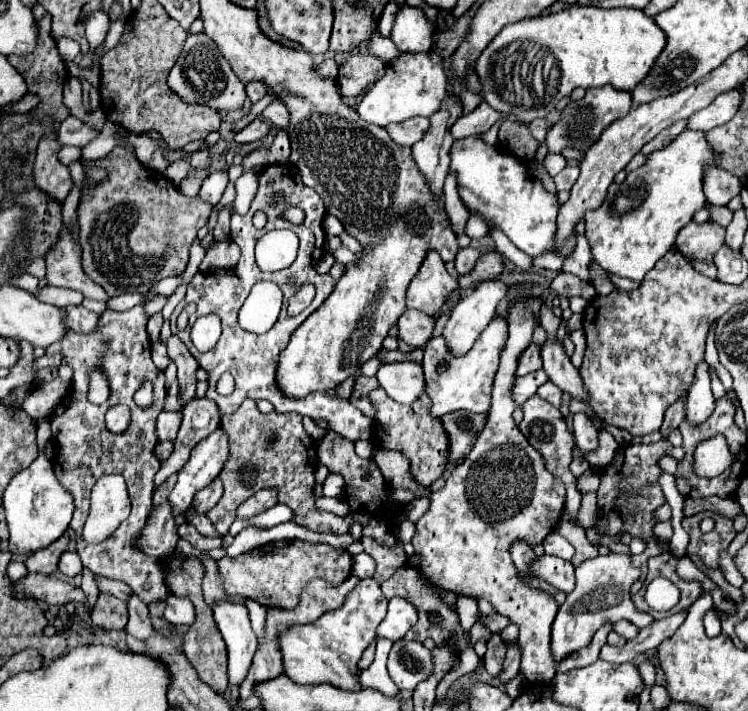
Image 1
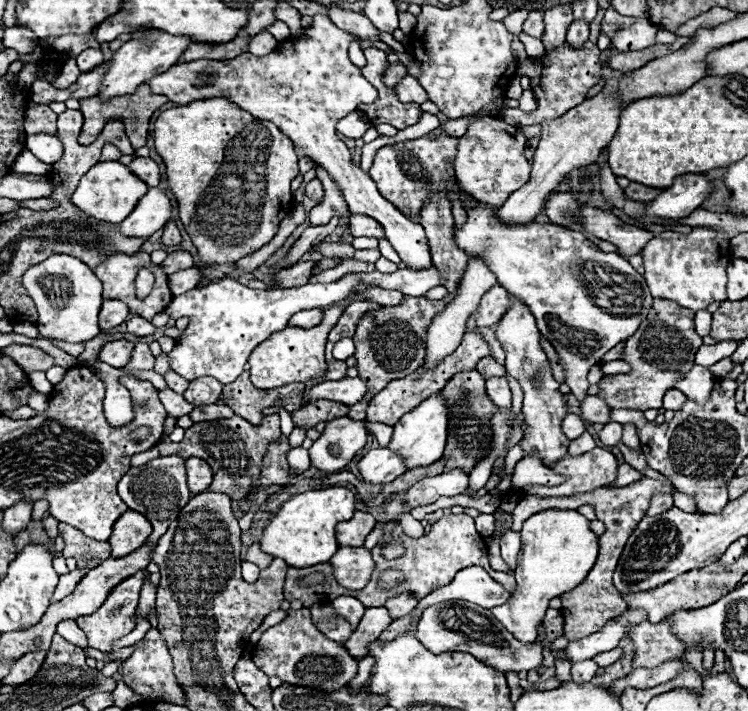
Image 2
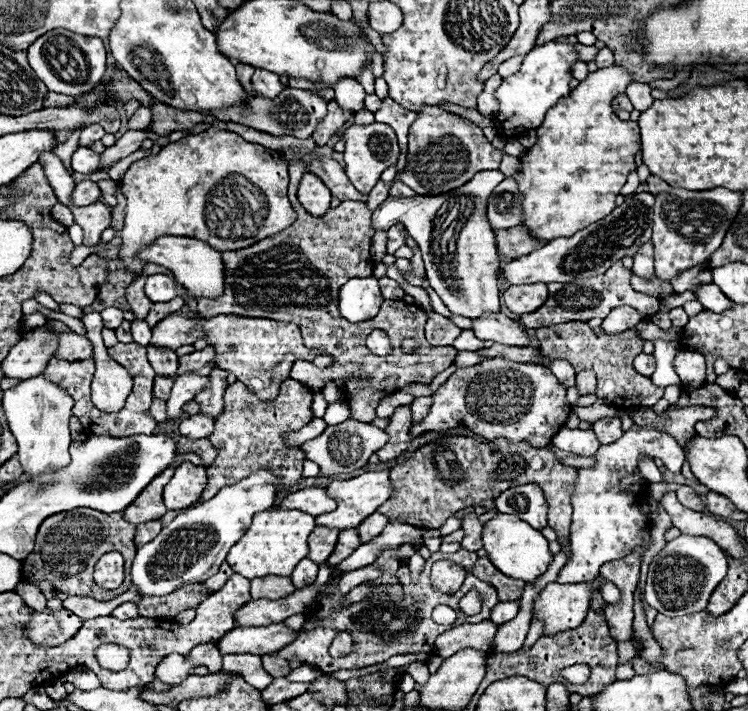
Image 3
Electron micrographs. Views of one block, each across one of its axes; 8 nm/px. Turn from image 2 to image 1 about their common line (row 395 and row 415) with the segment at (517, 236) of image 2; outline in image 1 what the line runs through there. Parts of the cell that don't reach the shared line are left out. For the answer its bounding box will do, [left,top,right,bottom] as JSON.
[572,412,596,452]

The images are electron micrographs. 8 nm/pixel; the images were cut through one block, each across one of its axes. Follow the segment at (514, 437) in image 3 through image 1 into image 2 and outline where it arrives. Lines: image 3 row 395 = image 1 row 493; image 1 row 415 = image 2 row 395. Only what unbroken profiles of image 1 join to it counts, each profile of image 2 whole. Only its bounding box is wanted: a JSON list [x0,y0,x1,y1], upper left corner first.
[486,376,512,408]

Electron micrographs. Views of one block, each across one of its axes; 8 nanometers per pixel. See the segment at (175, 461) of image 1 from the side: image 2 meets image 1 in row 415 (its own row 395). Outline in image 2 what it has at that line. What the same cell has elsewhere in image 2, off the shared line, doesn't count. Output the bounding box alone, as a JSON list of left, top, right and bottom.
[184,378,222,406]

